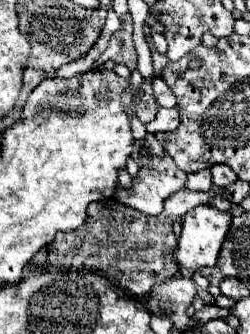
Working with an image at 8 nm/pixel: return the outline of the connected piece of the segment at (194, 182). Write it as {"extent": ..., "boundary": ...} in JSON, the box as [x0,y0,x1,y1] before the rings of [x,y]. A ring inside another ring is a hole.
{"extent":[186,170,212,192],"boundary":[[[202,170],[202,172],[194,172],[194,174],[188,174],[186,178],[186,188],[188,190],[198,190],[198,192],[208,192],[212,188],[212,176],[210,176],[210,170]]]}

